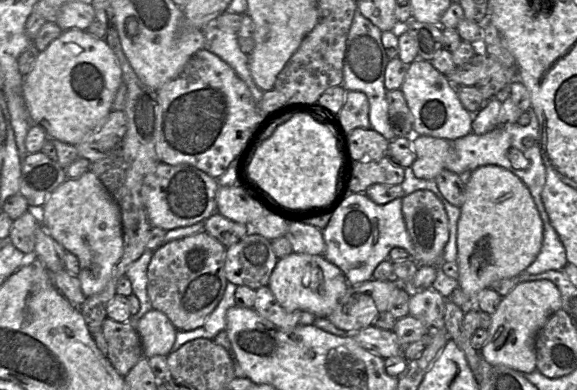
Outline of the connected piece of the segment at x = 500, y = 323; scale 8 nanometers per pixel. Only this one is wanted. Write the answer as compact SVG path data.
M549 280L528 281L517 284L503 296L496 311L491 315L488 340L480 350L481 358L493 366L504 365L528 374L536 367L536 336L547 319L561 309L561 295Z

